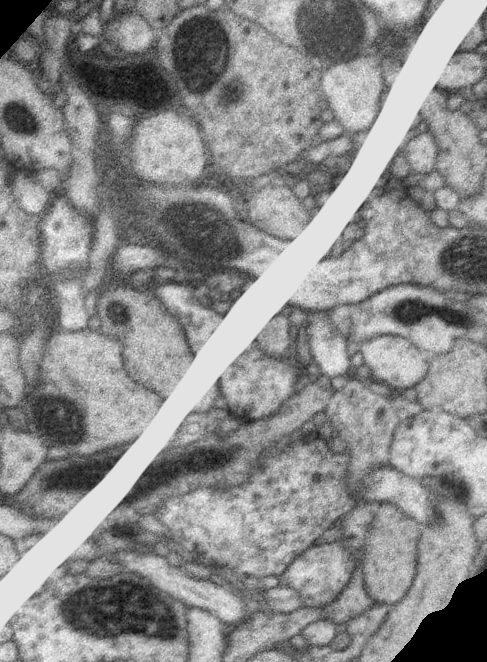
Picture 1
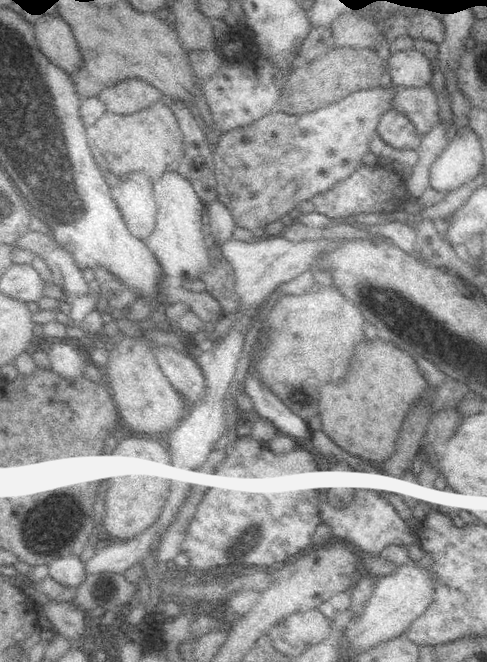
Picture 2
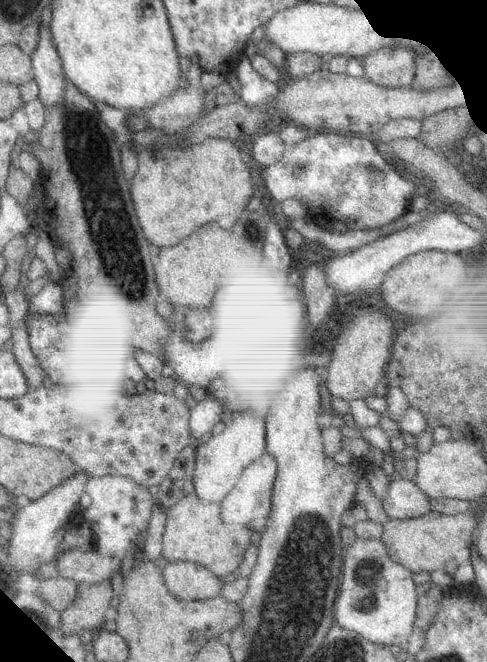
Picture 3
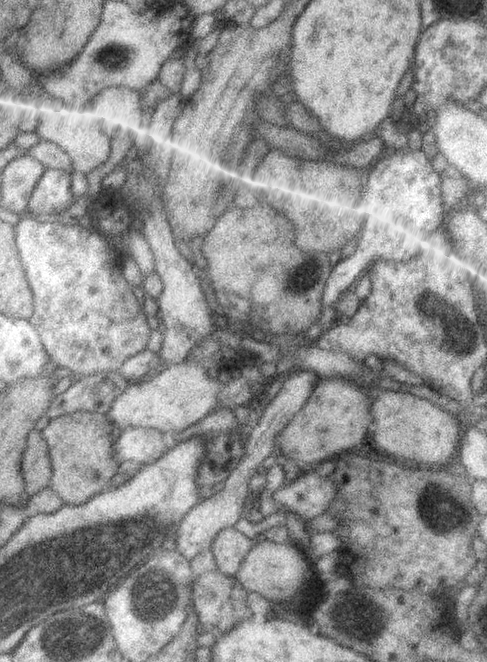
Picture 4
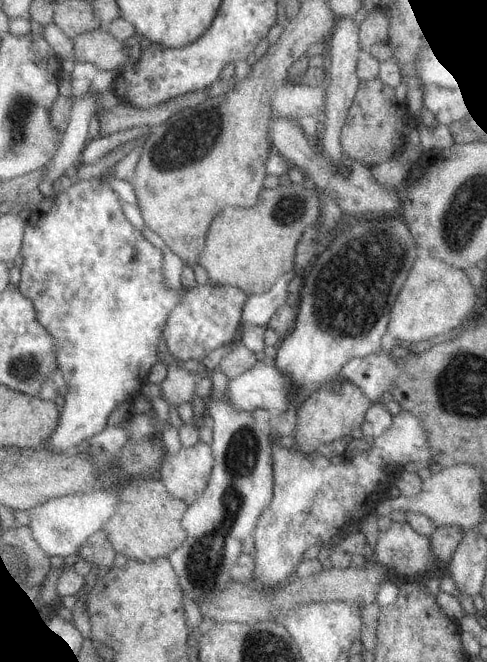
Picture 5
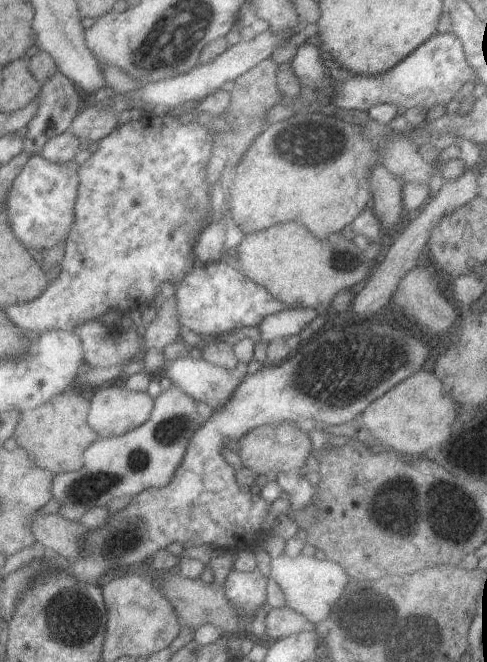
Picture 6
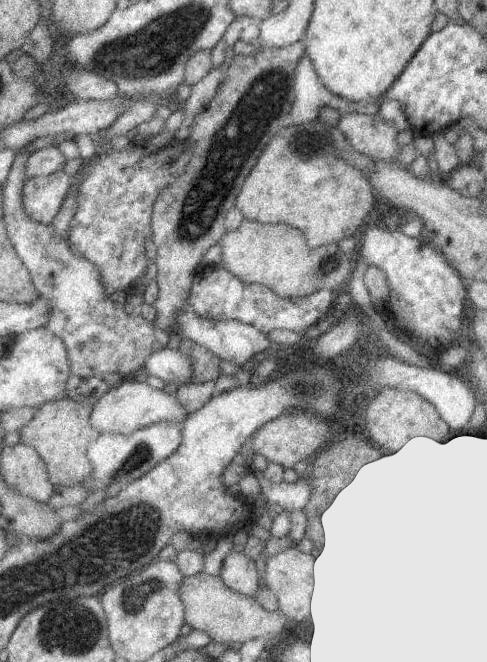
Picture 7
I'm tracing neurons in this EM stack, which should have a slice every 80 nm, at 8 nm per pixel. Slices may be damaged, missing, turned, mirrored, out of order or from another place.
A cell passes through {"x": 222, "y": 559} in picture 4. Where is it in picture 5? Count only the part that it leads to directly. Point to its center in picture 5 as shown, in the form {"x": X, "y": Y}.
{"x": 401, "y": 551}

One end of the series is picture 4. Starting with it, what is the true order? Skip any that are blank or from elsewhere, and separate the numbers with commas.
4, 2, 3, 7, 1, 6, 5

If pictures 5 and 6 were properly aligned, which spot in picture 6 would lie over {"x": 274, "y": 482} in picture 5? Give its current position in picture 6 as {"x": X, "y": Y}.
{"x": 181, "y": 472}

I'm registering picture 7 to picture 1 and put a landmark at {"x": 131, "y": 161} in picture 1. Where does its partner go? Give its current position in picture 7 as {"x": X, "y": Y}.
{"x": 427, "y": 384}

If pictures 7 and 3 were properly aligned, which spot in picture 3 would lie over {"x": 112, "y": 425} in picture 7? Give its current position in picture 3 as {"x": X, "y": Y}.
{"x": 219, "y": 491}

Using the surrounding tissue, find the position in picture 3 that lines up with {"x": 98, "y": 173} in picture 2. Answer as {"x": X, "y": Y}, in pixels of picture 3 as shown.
{"x": 262, "y": 537}

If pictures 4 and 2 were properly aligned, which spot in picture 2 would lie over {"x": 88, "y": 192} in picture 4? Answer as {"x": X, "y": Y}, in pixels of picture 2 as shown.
{"x": 397, "y": 170}

